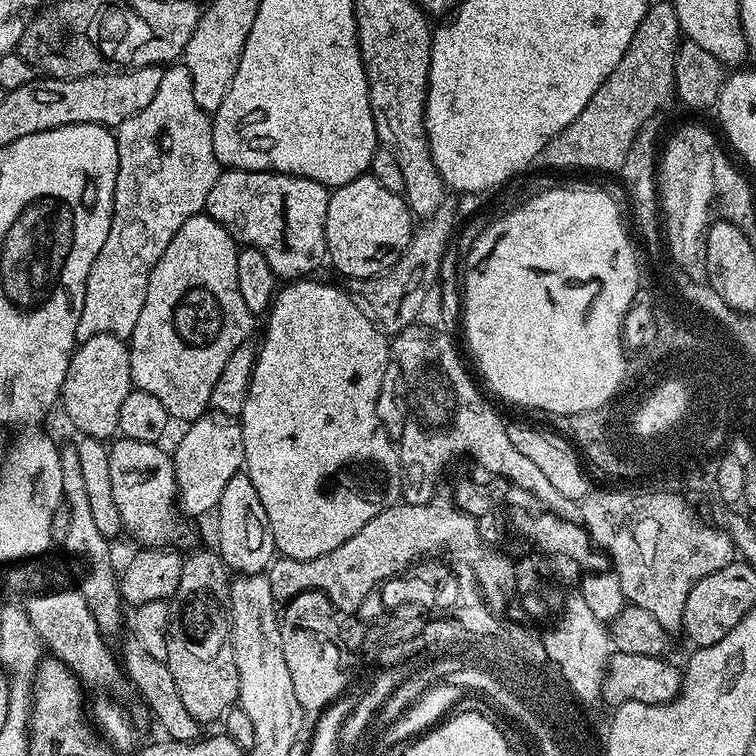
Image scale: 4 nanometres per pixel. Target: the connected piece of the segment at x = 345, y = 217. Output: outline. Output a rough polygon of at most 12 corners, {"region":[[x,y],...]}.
{"region":[[370,174],[326,206],[328,260],[349,281],[398,262],[414,217]]}

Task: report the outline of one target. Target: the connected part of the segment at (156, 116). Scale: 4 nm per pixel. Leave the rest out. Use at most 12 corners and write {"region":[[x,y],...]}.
{"region":[[190,70],[114,135],[110,234],[76,339],[131,337],[222,171]]}

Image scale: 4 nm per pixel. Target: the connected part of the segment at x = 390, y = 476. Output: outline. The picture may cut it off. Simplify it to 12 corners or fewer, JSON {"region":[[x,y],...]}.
{"region":[[285,283],[238,418],[276,550],[318,558],[401,499],[390,340]]}

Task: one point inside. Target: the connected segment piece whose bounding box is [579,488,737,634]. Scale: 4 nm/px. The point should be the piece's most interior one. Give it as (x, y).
(660, 550)

